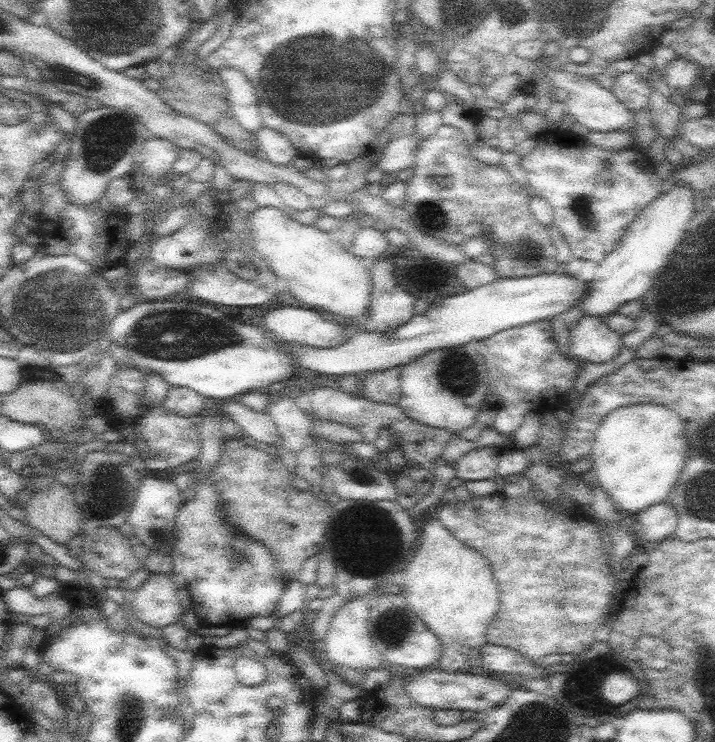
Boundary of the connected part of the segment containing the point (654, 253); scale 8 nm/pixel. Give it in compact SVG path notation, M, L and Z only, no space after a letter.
M675 183L672 190L662 193L638 213L616 249L600 265L595 266L596 274L592 282L588 283L590 289L581 302L584 316L605 319L627 302L642 300L640 296L652 286L654 278L660 274L674 248L684 240L685 233L688 232L698 204L694 202L694 192L686 183Z

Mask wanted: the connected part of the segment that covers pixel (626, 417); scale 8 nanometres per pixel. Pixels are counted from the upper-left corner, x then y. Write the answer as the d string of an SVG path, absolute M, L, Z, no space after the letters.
M634 404L613 410L598 426L593 449L594 485L602 485L622 515L631 520L645 508L666 501L687 463L689 438L677 410L658 404Z

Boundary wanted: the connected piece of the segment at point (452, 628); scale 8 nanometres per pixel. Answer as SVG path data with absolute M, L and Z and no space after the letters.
M435 515L425 519L420 529L414 556L402 570L404 589L411 609L438 635L443 651L437 662L442 670L466 672L486 671L481 666L482 647L486 631L498 614L500 598L498 583L489 560L482 553L451 534Z

